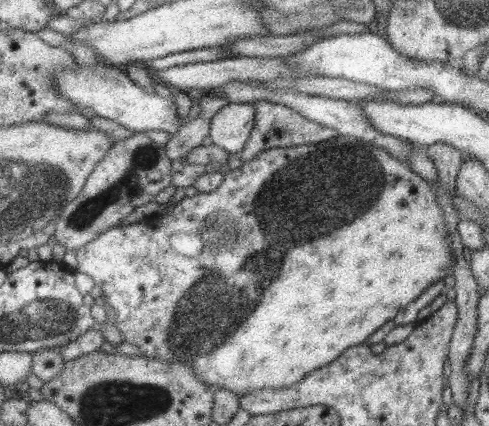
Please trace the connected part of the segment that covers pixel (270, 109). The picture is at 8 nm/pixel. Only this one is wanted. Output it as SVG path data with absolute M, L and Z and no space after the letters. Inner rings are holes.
M255 101L255 126L250 139L238 153L242 162L254 159L261 151L273 147L290 147L297 145L320 143L335 138L339 133L334 128L310 121L303 115L292 111L289 107L271 101Z

